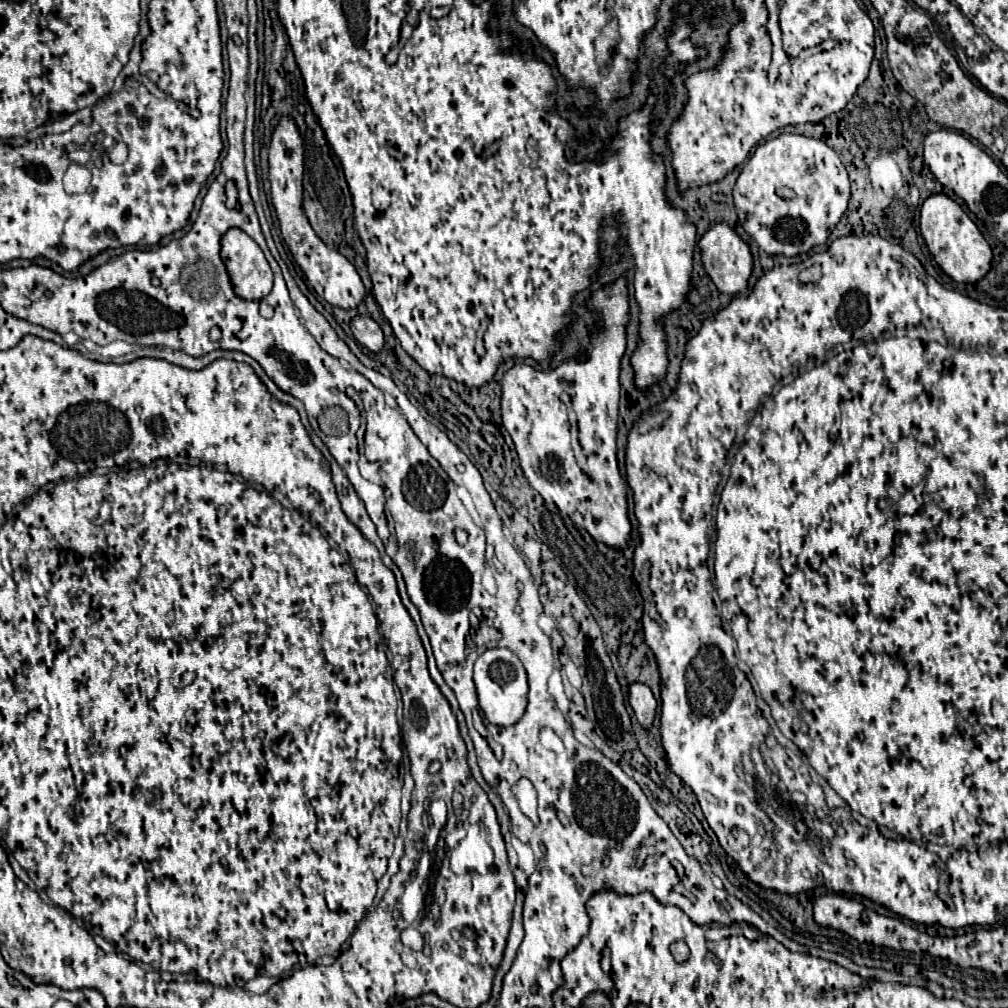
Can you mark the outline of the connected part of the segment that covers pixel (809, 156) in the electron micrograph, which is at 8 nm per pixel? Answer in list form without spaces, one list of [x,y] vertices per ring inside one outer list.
[[[780,134],[756,148],[734,184],[734,206],[742,228],[766,254],[796,256],[824,244],[850,200],[848,172],[822,140]]]

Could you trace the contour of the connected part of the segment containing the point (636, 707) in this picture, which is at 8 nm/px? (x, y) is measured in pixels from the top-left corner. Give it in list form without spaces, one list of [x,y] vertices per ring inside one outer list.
[[[642,682],[628,684],[628,704],[634,710],[636,720],[644,728],[650,728],[654,720],[654,712],[656,712],[656,698],[652,696],[652,690]]]

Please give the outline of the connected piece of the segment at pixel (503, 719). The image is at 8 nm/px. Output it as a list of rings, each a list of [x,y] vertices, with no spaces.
[[[492,648],[482,652],[474,664],[474,684],[480,708],[490,724],[512,726],[522,718],[528,704],[528,678],[516,654],[506,648]]]

